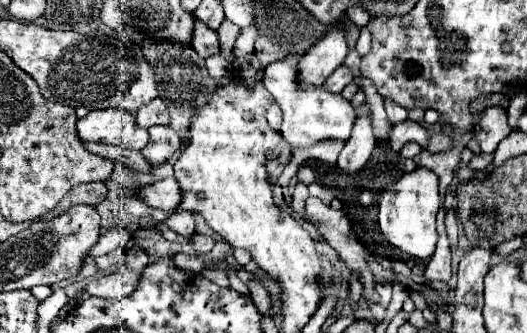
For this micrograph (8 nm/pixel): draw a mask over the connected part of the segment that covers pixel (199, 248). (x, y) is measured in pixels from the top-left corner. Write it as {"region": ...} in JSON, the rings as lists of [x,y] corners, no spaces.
{"region":[[[194,234],[190,242],[192,242],[192,246],[194,246],[194,250],[196,250],[198,254],[206,254],[206,252],[210,252],[212,246],[214,246],[214,240],[208,238],[208,236],[202,236],[202,234]]]}

